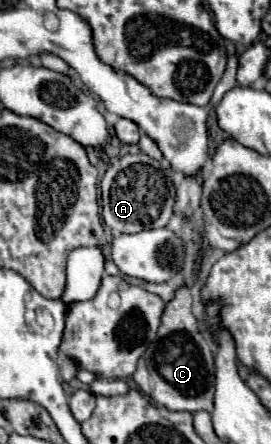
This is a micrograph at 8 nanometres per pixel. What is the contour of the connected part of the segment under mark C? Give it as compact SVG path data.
M186 286L176 292L176 298L166 304L158 338L148 346L146 354L138 360L138 370L134 372L134 382L140 390L154 402L168 410L186 412L212 412L214 408L214 344L198 330L198 320L190 312L192 296Z

